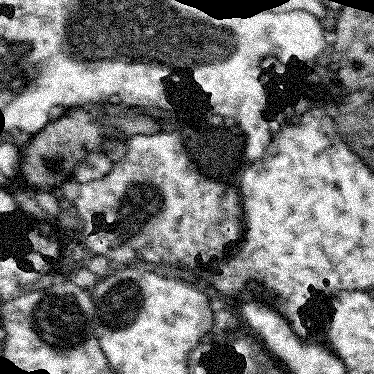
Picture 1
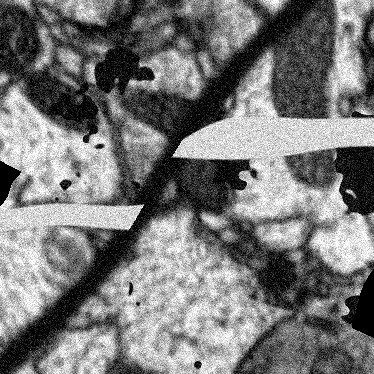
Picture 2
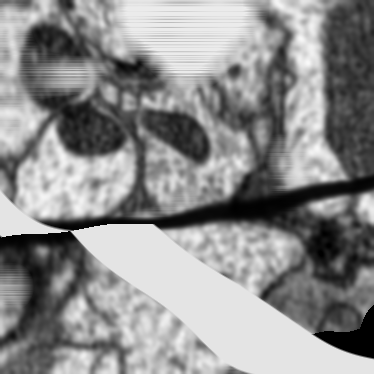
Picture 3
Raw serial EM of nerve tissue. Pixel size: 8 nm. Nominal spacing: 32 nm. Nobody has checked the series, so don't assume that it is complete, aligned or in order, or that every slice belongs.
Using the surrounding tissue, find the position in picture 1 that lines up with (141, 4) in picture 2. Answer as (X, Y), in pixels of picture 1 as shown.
(39, 218)

